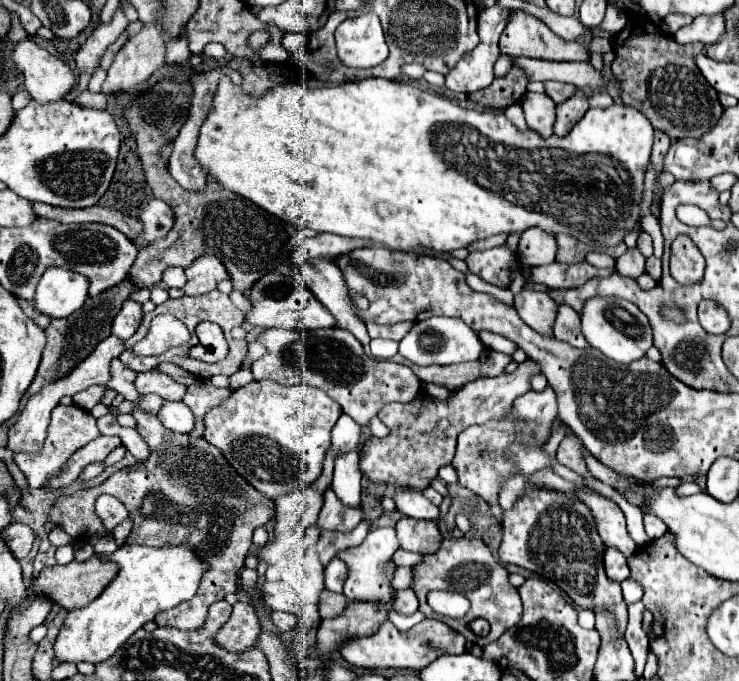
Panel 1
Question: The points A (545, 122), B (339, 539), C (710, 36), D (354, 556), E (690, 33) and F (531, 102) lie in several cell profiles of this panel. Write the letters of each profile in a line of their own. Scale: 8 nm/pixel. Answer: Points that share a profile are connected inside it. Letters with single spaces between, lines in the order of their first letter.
A F
B
C E
D

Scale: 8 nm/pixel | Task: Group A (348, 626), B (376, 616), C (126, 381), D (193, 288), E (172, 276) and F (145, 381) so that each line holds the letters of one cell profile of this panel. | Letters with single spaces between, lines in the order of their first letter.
A B
C
D
E
F

